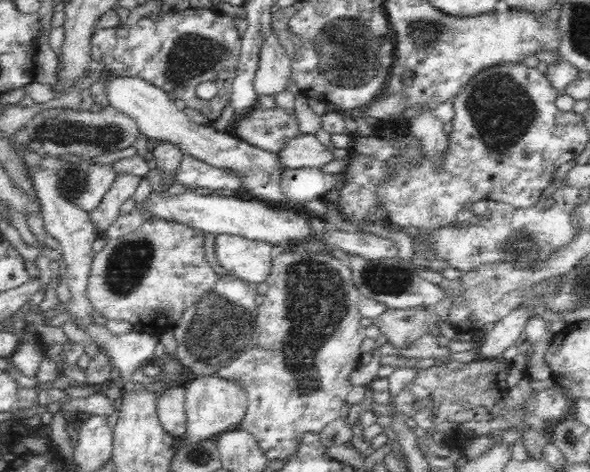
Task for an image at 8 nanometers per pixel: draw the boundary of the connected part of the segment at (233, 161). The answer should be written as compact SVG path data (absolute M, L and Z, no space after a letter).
M111 76L111 83L106 90L109 103L124 110L135 120L142 133L147 138L155 140L167 140L177 145L183 155L189 155L203 161L215 168L227 171L239 179L237 192L248 192L257 201L269 205L275 209L287 209L297 215L309 217L323 216L327 214L327 199L325 195L315 196L309 200L293 200L287 196L282 188L282 176L287 167L278 154L259 148L255 144L241 140L229 130L217 131L211 125L211 121L198 118L189 112L179 110L171 101L167 93L156 88L153 84L133 77Z

